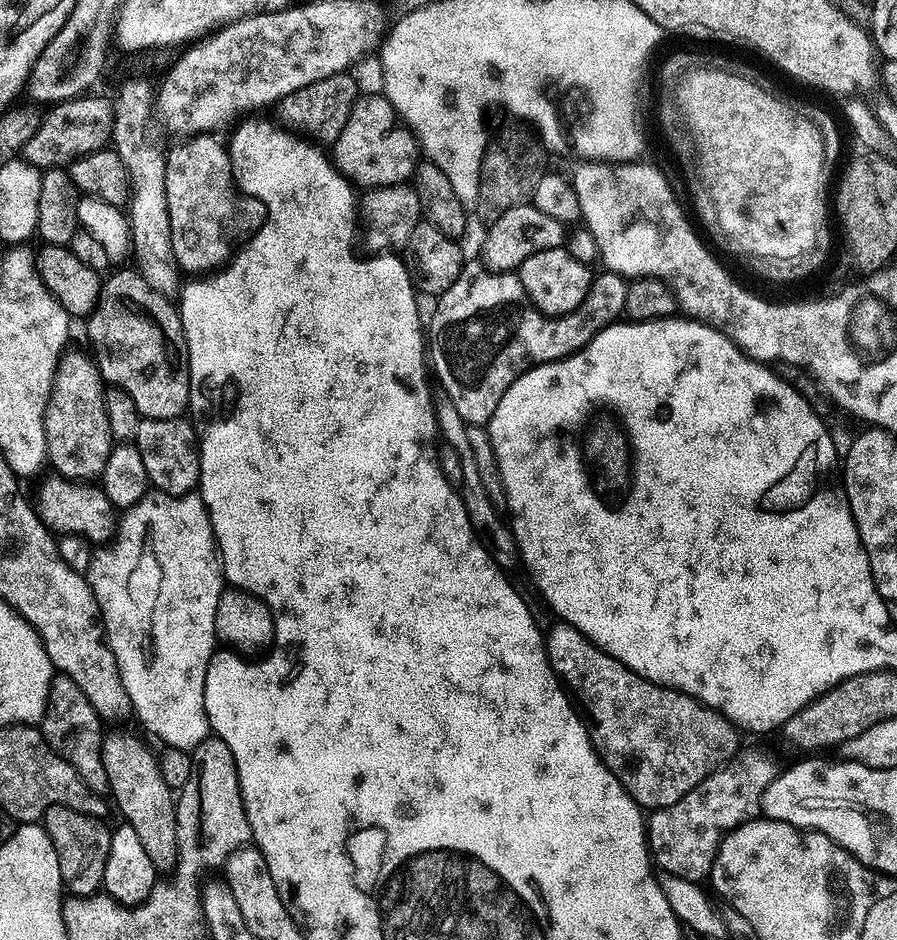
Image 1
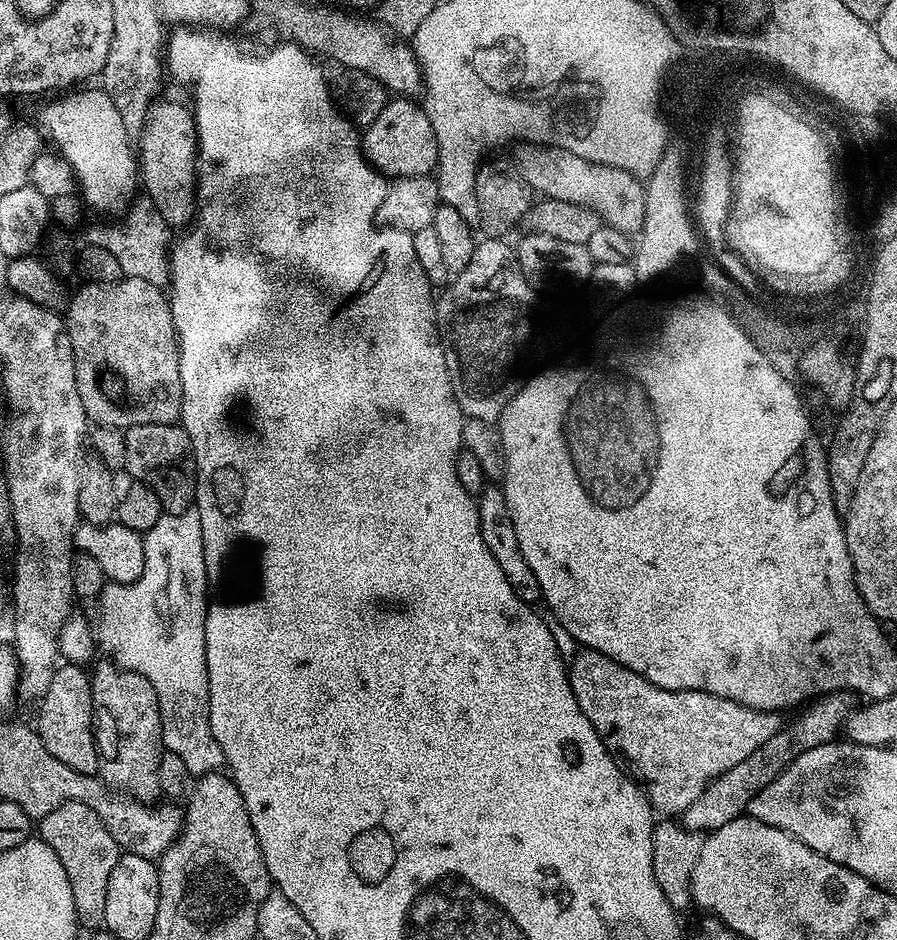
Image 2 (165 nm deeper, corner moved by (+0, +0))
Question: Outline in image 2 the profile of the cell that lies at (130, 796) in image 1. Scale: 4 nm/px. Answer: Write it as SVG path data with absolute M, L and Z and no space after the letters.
M104 658L96 669L91 669L90 679L92 681L92 726L96 734L100 779L109 788L123 795L133 796L143 804L155 805L162 796L158 786L158 762L166 749L162 738L158 694L154 694L154 686L150 686L150 682L142 678L142 674L134 670L126 670L111 658Z

